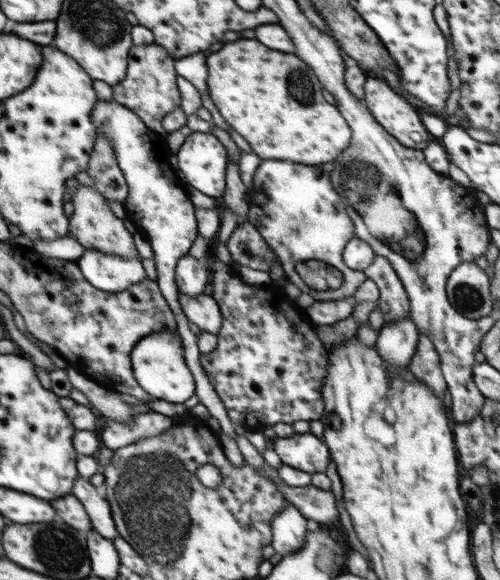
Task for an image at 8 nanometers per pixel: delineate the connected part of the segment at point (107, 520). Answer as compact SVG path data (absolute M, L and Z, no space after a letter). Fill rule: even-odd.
M79 475L73 484L72 494L81 501L81 504L84 504L93 530L109 540L119 535L112 518L110 504L99 488L93 486L87 478Z

